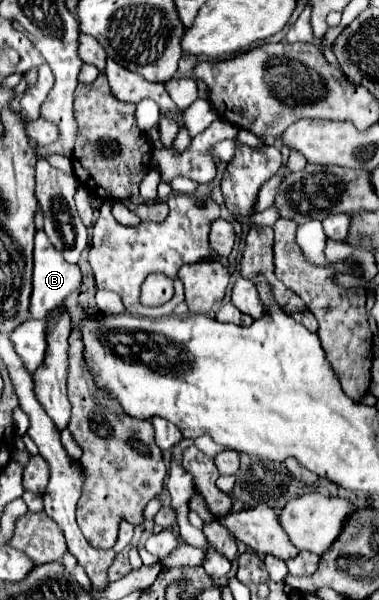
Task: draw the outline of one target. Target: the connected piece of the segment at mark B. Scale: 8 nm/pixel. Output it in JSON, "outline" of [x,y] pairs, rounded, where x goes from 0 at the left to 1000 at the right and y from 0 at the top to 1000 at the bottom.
{"outline":[[[111,382],[95,385],[95,395],[90,395],[90,472],[84,475],[90,482],[84,482],[84,498],[79,498],[79,522],[90,532],[111,532],[116,525],[127,525],[127,518],[164,508],[190,488],[211,485],[216,478],[211,445],[195,438],[179,438],[169,425],[127,402]]]}

